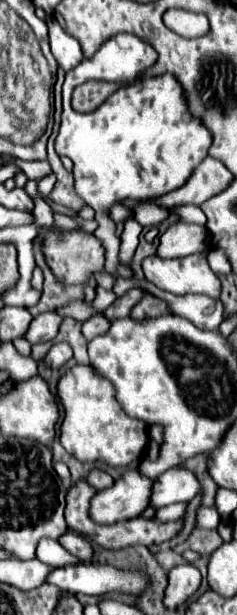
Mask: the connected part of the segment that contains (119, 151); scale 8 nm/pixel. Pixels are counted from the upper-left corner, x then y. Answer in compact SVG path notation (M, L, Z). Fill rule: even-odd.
M116 34L100 46L94 58L88 58L70 70L62 86L62 115L56 152L74 162L76 192L96 210L98 228L94 236L102 240L106 250L106 266L94 274L94 280L104 290L114 290L118 280L116 268L121 243L115 234L116 223L108 214L110 206L116 200L150 200L180 188L192 170L208 156L212 144L210 132L200 120L188 114L182 86L172 74L144 78L142 72L152 68L156 58L158 54L150 44L132 34ZM88 80L120 82L122 88L110 94L94 112L80 114L71 106L72 90Z

